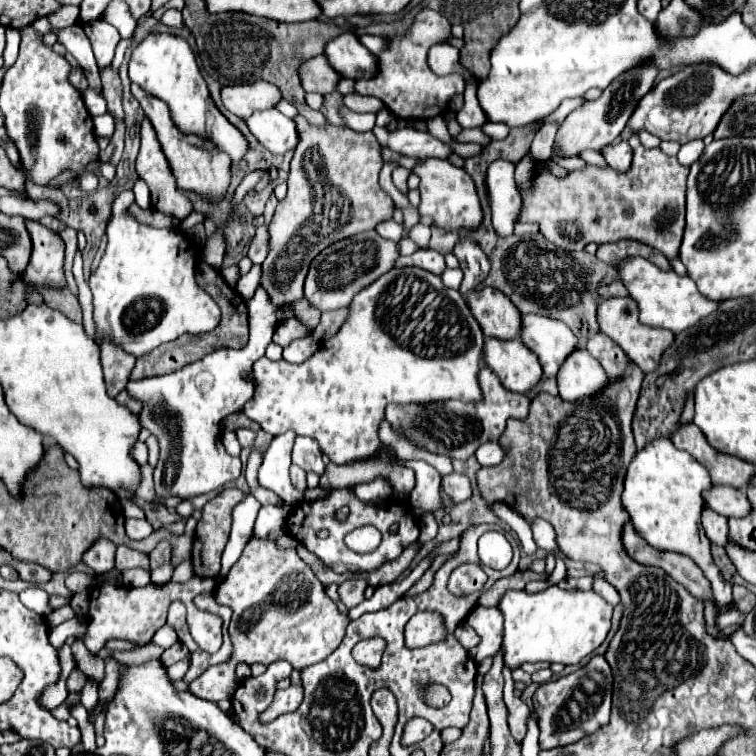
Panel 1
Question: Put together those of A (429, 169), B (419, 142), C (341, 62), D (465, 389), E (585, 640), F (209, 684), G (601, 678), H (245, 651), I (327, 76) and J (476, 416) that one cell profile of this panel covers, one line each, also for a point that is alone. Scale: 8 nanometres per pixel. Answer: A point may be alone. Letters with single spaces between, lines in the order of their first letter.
A
B
C
D
E
F H
G
I
J

